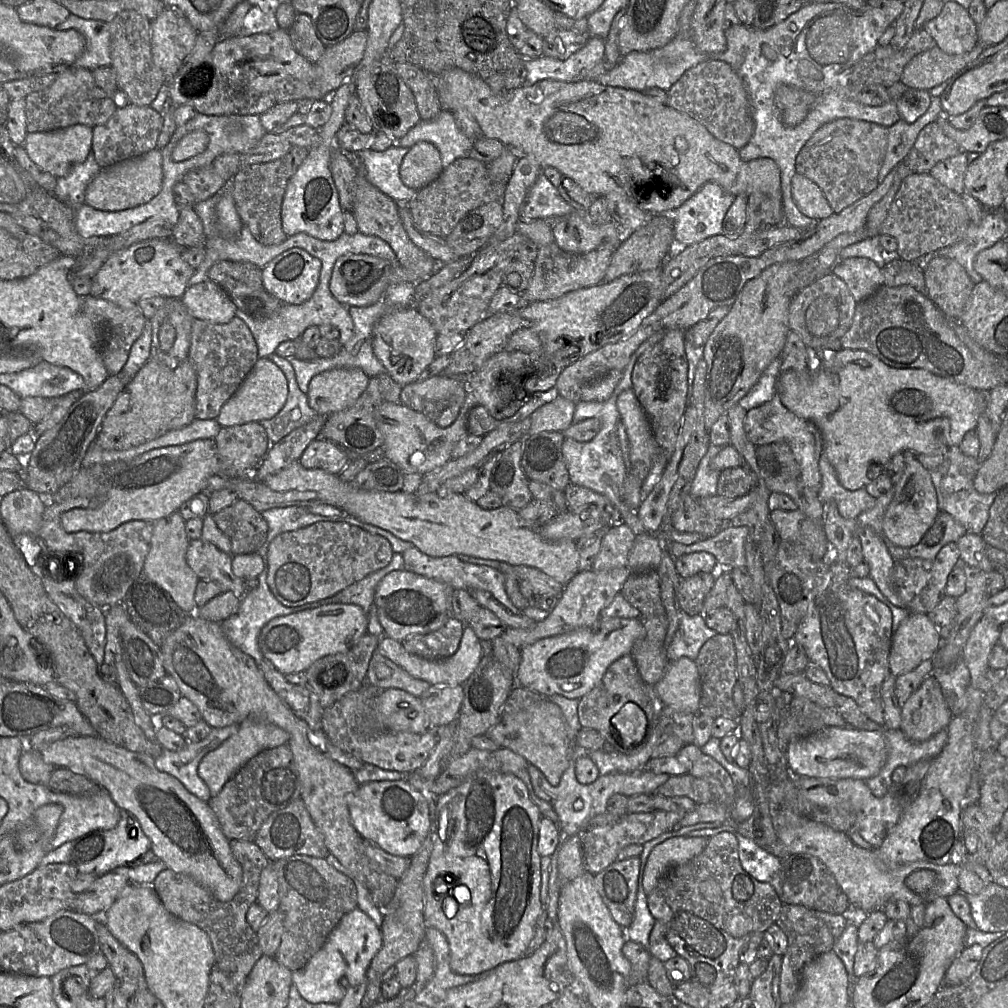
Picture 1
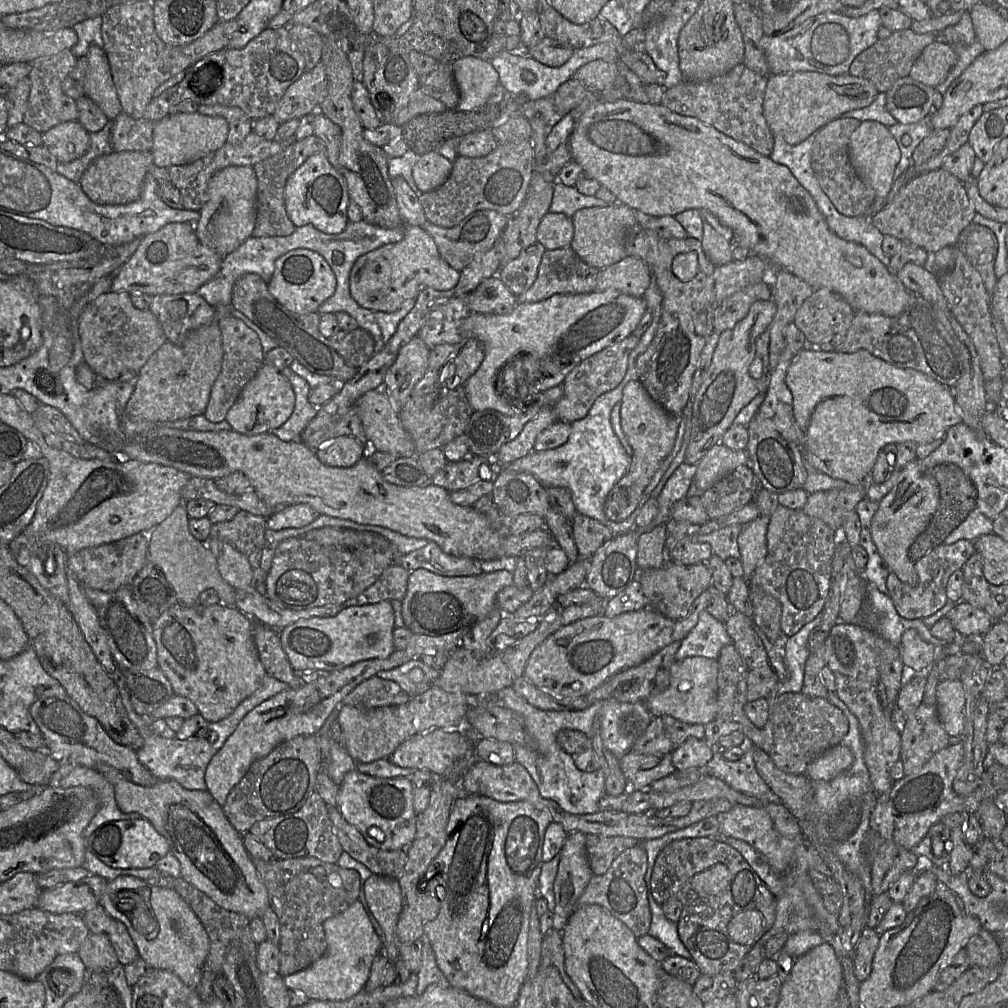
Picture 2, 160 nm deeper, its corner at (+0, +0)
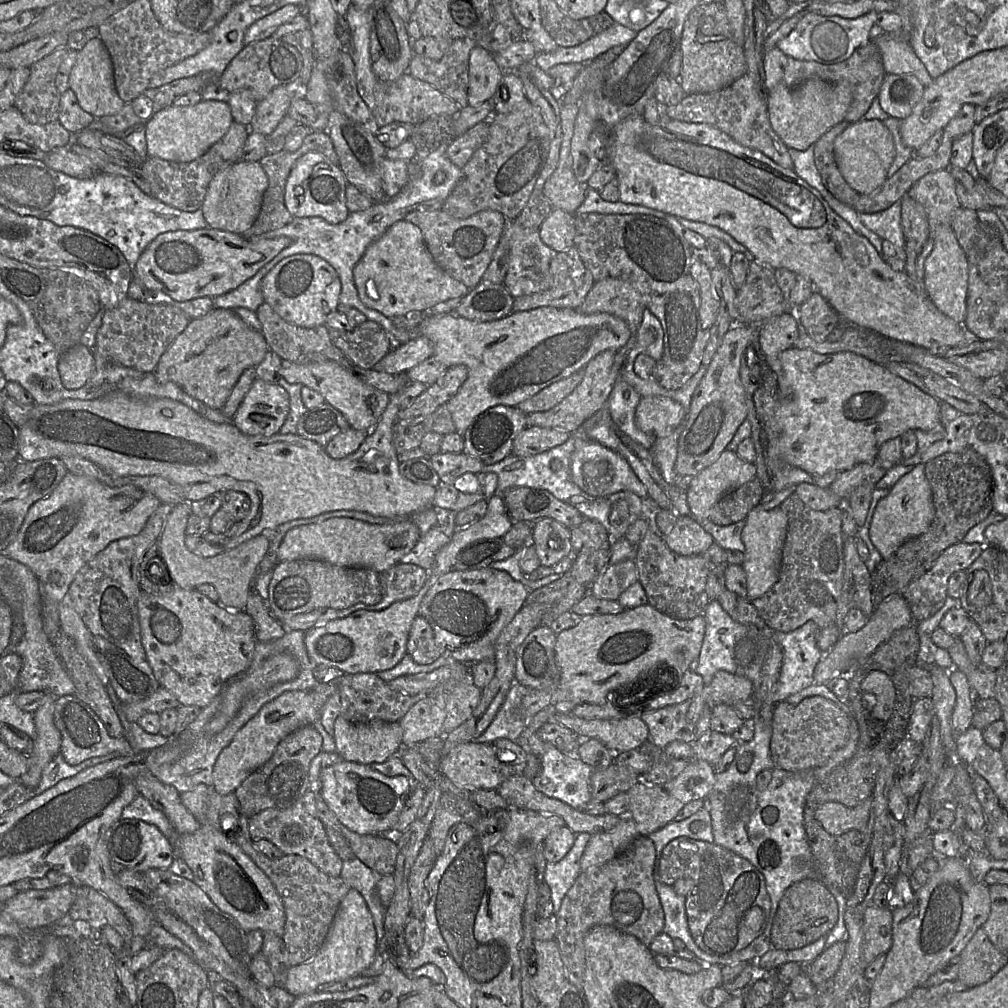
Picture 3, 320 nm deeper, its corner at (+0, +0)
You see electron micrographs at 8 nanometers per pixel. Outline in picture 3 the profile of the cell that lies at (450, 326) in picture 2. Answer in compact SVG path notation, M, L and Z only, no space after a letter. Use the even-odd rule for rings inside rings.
M418 335L402 345L395 346L374 369L391 375L405 375L414 366L433 356L433 351L431 341Z

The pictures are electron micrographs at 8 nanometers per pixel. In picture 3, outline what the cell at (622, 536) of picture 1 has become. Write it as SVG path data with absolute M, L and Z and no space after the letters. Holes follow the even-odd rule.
M624 560L617 564L608 564L588 589L598 599L617 600L637 580L635 561Z

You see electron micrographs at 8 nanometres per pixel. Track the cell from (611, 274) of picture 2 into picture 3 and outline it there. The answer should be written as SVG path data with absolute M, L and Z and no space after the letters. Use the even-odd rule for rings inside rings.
M606 278L595 281L577 311L583 314L609 313L624 320L635 335L642 320L645 302L628 281Z

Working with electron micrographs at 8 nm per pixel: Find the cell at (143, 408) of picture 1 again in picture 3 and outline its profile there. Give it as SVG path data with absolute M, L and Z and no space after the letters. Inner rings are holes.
M213 308L205 316L190 321L162 354L154 374L159 383L174 382L194 399L212 409L221 410L241 374L248 368L256 368L268 351L269 347L262 332L249 327L234 310Z

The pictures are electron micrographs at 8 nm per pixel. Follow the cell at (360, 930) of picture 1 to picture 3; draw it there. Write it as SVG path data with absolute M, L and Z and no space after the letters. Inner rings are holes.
M351 888L340 903L320 950L310 961L289 968L283 988L298 997L325 984L360 976L377 953L378 940L371 913L362 895Z

